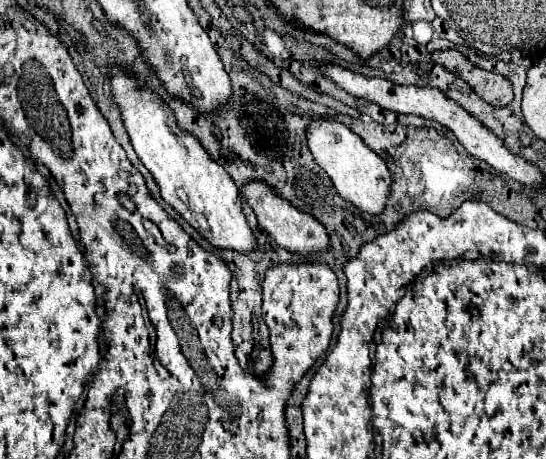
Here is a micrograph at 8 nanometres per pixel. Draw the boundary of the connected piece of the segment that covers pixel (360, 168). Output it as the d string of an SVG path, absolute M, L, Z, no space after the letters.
M312 120L308 128L308 148L314 154L316 164L328 172L332 178L338 194L354 204L358 210L366 214L382 214L386 200L390 196L390 186L392 186L392 174L386 166L386 162L372 152L364 140L354 134L348 126L334 122L334 120Z

